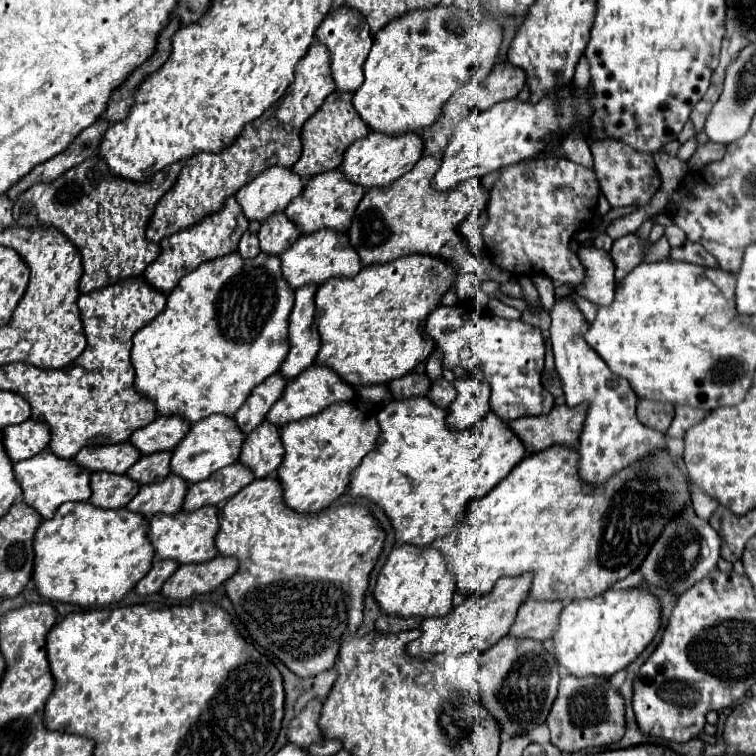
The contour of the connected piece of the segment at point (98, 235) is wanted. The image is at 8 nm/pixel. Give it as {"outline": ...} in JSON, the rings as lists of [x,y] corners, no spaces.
{"outline":[[[87,158],[53,182],[33,184],[15,198],[13,218],[17,226],[55,226],[83,254],[83,276],[79,290],[93,292],[123,278],[141,276],[143,270],[159,256],[159,246],[149,242],[145,226],[159,198],[175,184],[183,162],[165,166],[147,182],[131,182],[113,176],[103,158]]]}

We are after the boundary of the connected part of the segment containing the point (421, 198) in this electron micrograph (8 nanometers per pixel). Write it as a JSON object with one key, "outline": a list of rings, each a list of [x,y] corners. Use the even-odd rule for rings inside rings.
{"outline":[[[423,156],[407,174],[403,174],[403,178],[397,178],[391,184],[391,190],[365,192],[347,232],[351,246],[359,252],[365,266],[385,264],[407,254],[431,254],[453,262],[461,274],[477,272],[479,260],[473,260],[467,240],[461,234],[461,224],[477,206],[483,208],[487,204],[489,192],[481,178],[471,178],[445,192],[435,190],[431,180],[439,166],[441,158]]]}

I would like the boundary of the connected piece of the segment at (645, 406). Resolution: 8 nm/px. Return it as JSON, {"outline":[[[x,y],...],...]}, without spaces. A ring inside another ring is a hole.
{"outline":[[[639,400],[637,402],[637,418],[641,424],[645,424],[653,430],[667,432],[667,428],[671,426],[671,420],[673,420],[673,406],[663,404],[663,402]]]}

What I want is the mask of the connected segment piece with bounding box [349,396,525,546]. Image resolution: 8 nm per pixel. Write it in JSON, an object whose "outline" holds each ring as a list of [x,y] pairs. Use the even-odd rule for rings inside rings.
{"outline":[[[427,396],[389,402],[377,414],[381,426],[377,446],[363,458],[361,466],[353,472],[353,480],[349,484],[351,496],[367,496],[377,502],[389,516],[399,544],[429,546],[437,538],[445,536],[455,524],[457,514],[465,508],[465,504],[489,494],[497,486],[497,482],[501,482],[525,458],[523,442],[519,442],[519,438],[515,438],[515,434],[507,430],[507,424],[499,420],[497,414],[489,412],[485,414],[485,418],[475,422],[475,426],[465,430],[451,428],[447,424],[447,414],[449,412],[445,408],[437,406]]]}

